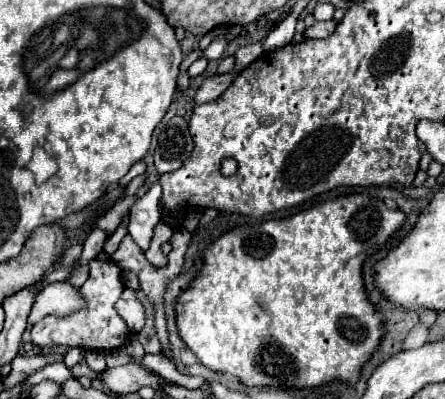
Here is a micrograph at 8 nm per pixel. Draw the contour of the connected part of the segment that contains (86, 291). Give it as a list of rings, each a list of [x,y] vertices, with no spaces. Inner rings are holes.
[[[98,257],[92,259],[88,263],[88,267],[90,267],[90,277],[80,287],[80,297],[86,301],[86,307],[80,309],[80,311],[74,311],[72,315],[64,315],[64,317],[56,317],[56,315],[44,317],[30,331],[32,345],[36,345],[36,347],[66,345],[66,347],[80,347],[80,349],[86,349],[86,351],[112,353],[126,343],[128,325],[114,309],[114,303],[118,301],[118,297],[124,291],[122,269],[112,259],[102,261]]]

